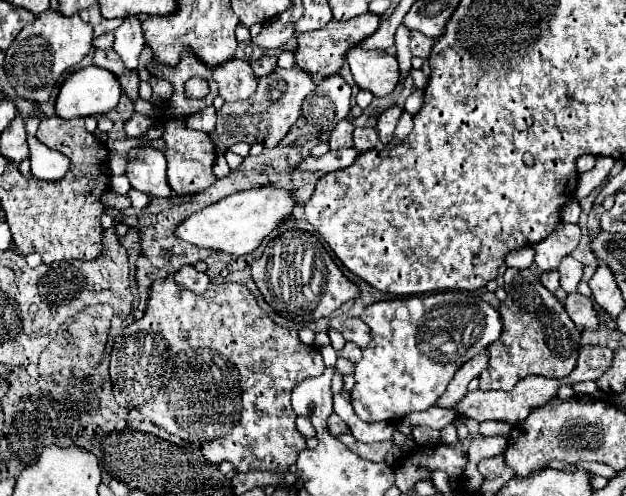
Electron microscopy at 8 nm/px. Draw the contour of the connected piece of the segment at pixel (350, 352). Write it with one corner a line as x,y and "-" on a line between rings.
347,341
345,347
341,351
337,351
337,355
339,357
345,357
345,359
349,359
353,363
357,363
361,359
361,349
357,345
351,345
351,341

